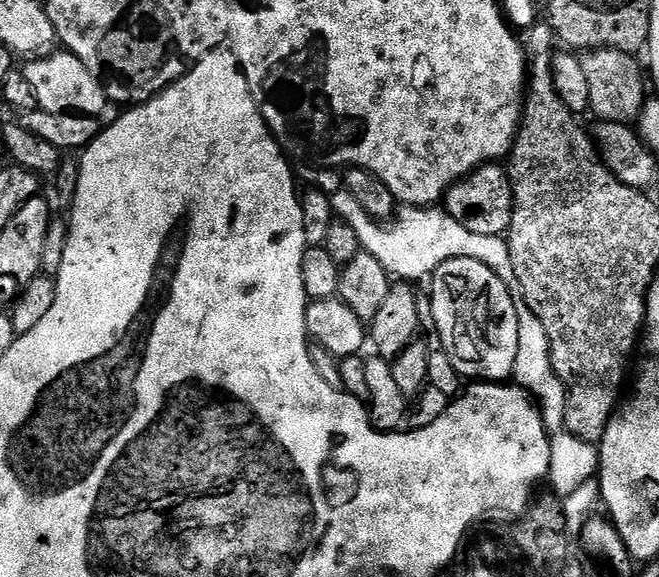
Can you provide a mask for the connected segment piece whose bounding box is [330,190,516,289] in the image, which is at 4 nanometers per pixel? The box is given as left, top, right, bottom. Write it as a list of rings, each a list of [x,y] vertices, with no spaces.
[[[339,191],[332,192],[330,196],[333,213],[348,224],[350,230],[354,230],[361,249],[382,262],[389,277],[400,282],[427,281],[438,270],[438,266],[442,266],[442,262],[454,258],[474,258],[482,262],[482,266],[490,266],[490,270],[494,270],[494,274],[498,274],[498,278],[502,278],[508,288],[516,288],[514,262],[510,262],[510,246],[504,236],[470,234],[466,226],[454,222],[454,218],[450,218],[450,214],[440,206],[404,206],[395,213],[391,223],[381,222],[366,214],[366,210],[358,206],[348,191]]]

